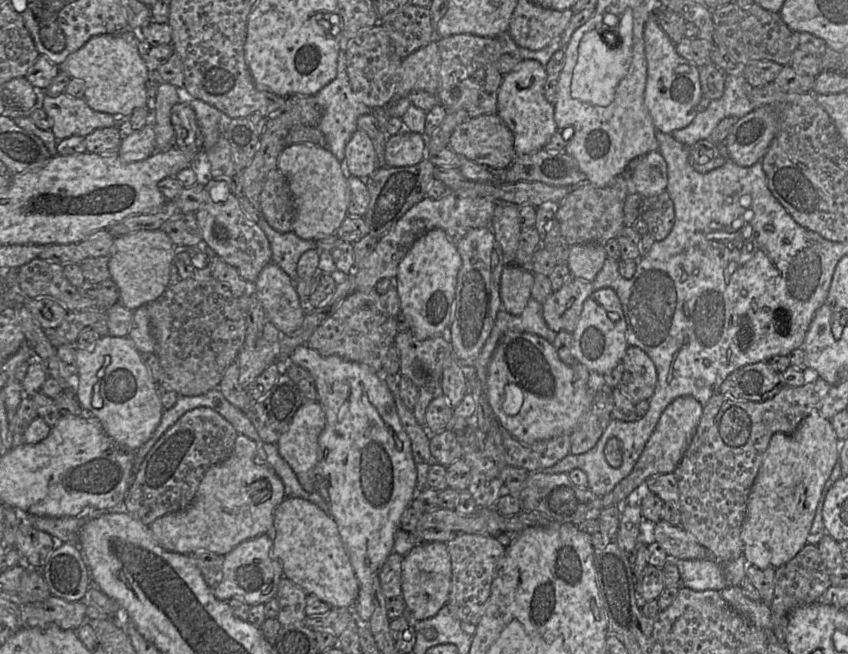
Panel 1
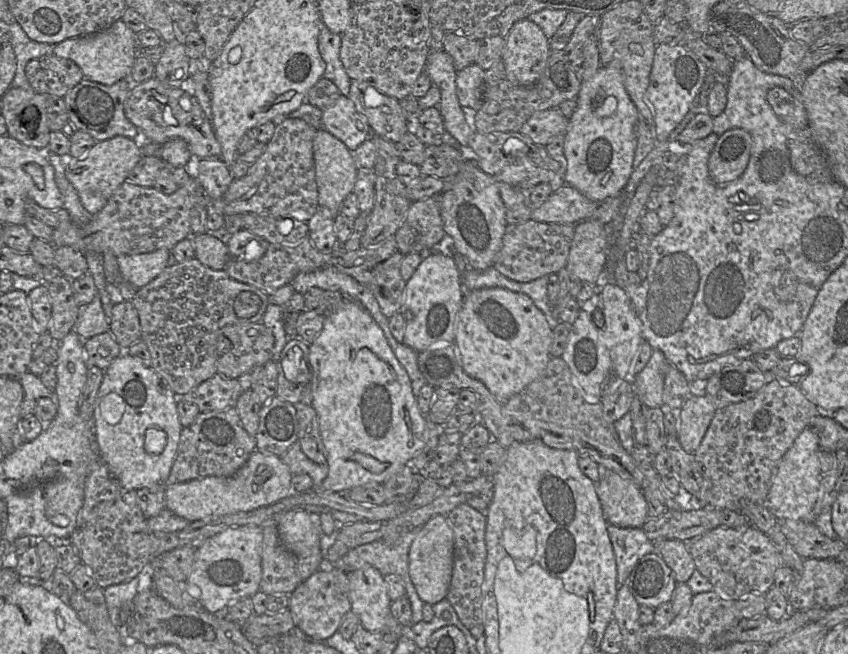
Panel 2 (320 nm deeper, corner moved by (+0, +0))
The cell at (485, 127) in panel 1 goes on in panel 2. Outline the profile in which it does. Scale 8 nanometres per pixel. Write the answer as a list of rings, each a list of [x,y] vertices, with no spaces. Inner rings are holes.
[[[552,108],[534,113],[519,132],[535,144],[546,146],[554,136],[565,134],[568,124],[569,119],[558,108]]]

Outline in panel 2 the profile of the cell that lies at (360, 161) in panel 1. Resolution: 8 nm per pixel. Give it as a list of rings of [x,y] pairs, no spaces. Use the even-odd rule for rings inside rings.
[[[340,95],[336,102],[322,110],[322,128],[343,142],[350,151],[371,138],[372,129],[351,99]]]

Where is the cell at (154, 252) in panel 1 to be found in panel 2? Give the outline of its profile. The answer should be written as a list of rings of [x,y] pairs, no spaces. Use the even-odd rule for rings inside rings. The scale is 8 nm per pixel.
[[[160,248],[148,253],[120,255],[117,262],[122,277],[135,289],[140,289],[168,266],[170,254],[170,249]]]

